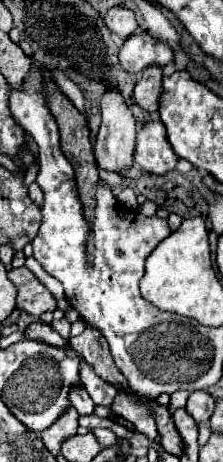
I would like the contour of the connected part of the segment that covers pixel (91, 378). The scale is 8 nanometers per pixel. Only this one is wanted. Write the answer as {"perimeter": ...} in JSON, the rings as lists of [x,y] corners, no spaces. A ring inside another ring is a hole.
{"perimeter":[[[84,361],[84,365],[82,365],[80,379],[82,379],[84,389],[86,389],[88,395],[92,397],[94,405],[104,405],[104,407],[110,407],[110,405],[112,405],[118,389],[112,387],[110,383],[106,383],[106,381],[102,381],[86,361]]]}

